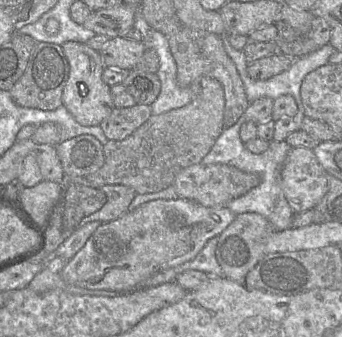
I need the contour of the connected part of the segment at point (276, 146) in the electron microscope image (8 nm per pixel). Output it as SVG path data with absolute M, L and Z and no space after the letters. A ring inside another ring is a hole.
M244 113L233 126L225 128L210 151L203 157L201 163L232 165L244 172L254 173L260 176L261 182L259 185L249 190L246 194L233 199L227 206L236 215L245 212L256 212L267 218L273 212L281 216L283 230L289 229L291 228L292 218L295 213L282 191L280 171L292 147L286 140L272 140L266 151L259 154L252 153L246 148L240 137L240 128L245 122L246 117Z

